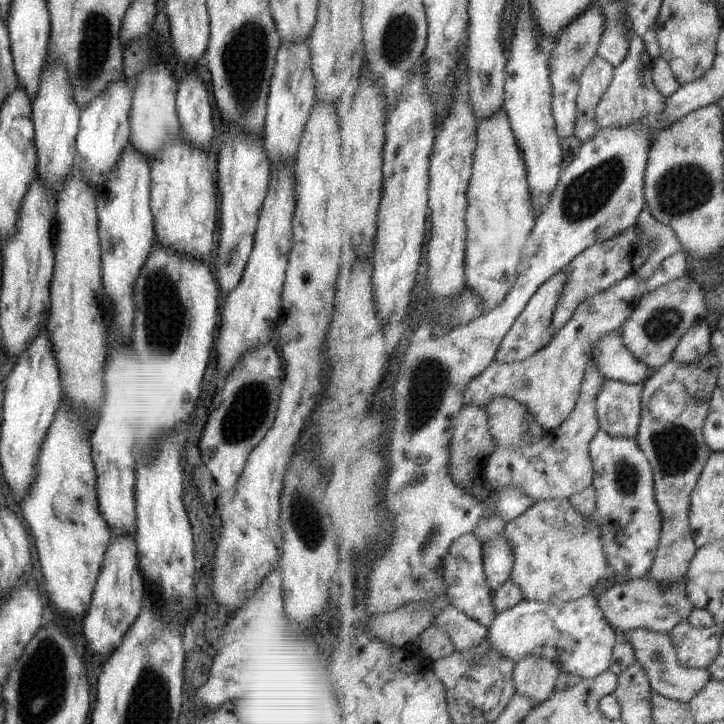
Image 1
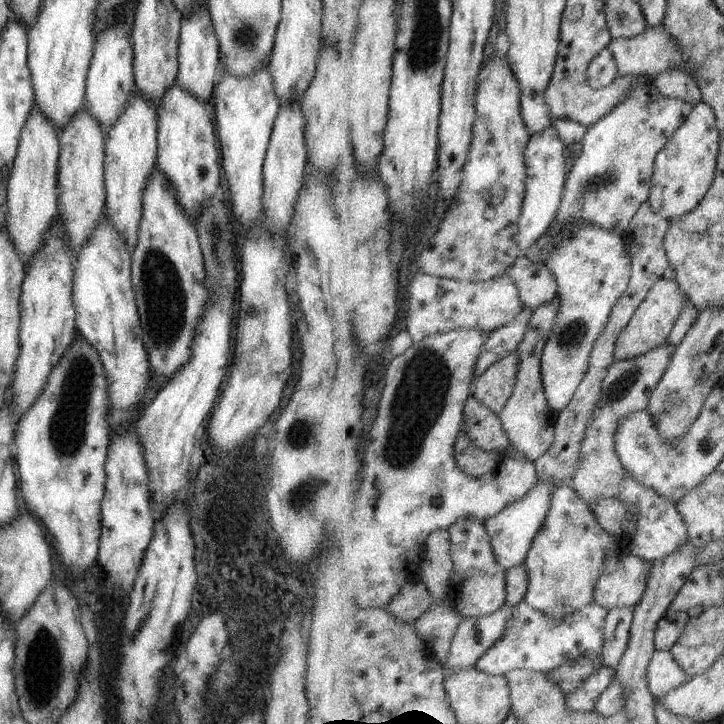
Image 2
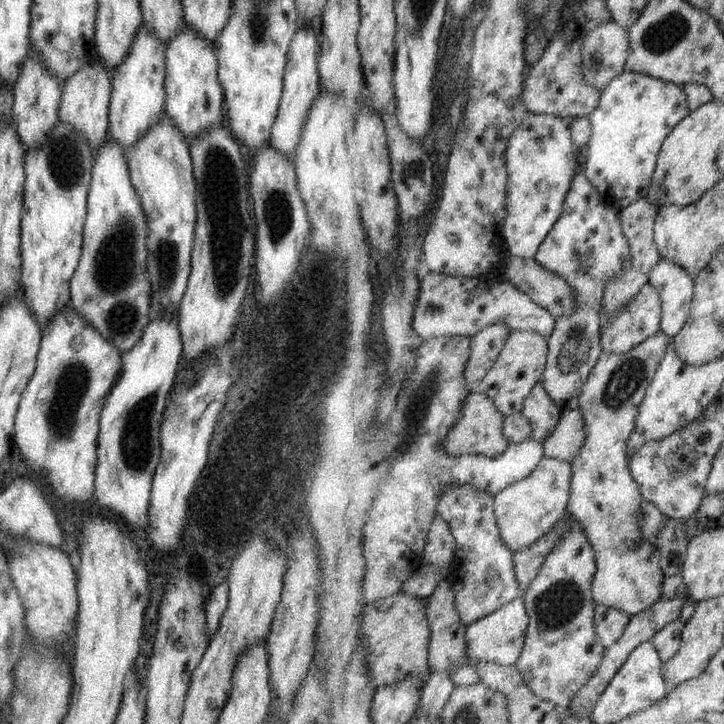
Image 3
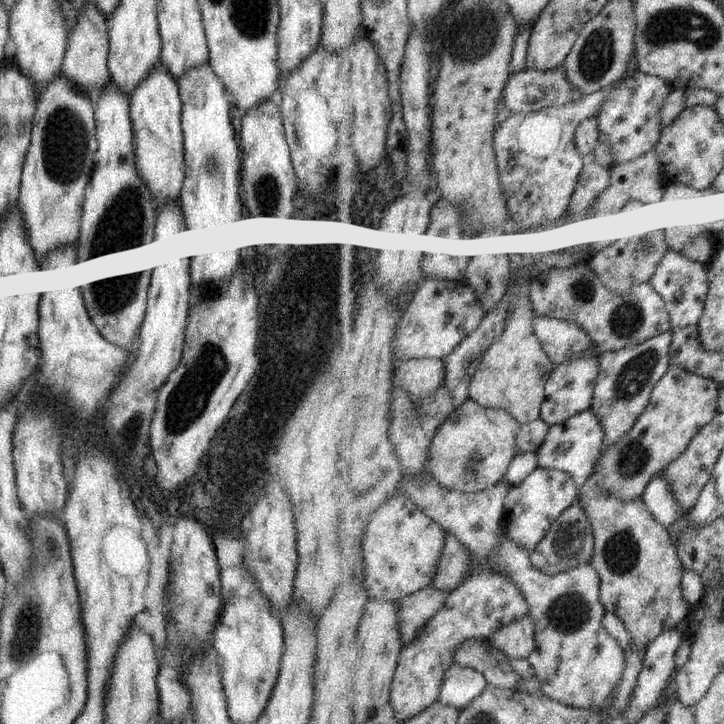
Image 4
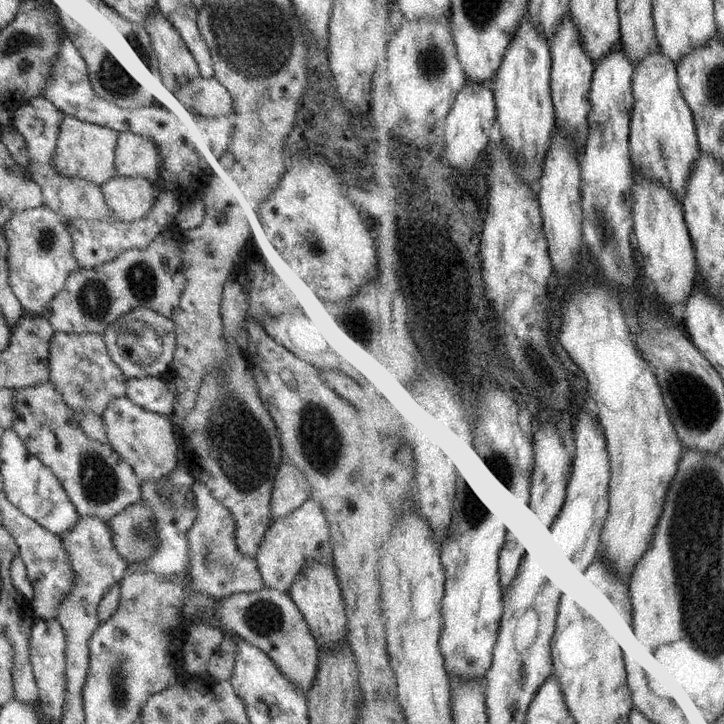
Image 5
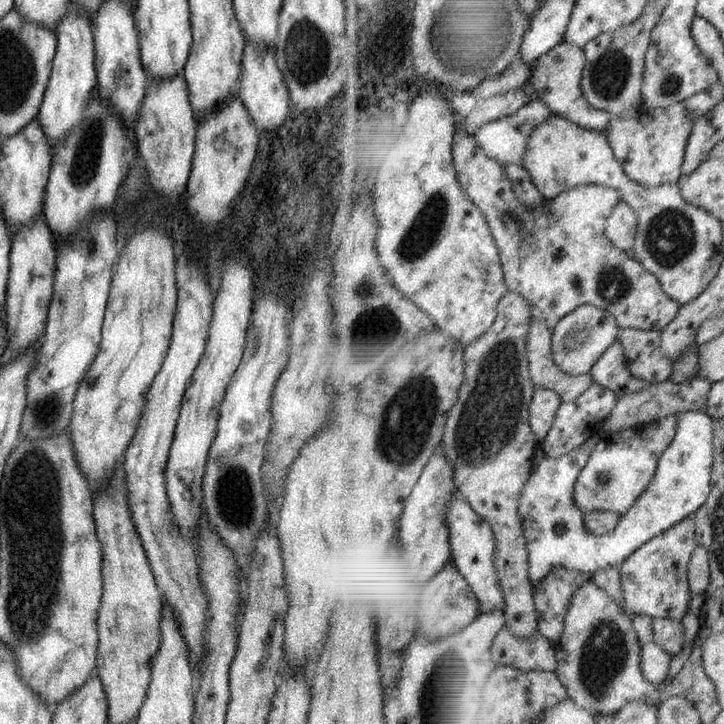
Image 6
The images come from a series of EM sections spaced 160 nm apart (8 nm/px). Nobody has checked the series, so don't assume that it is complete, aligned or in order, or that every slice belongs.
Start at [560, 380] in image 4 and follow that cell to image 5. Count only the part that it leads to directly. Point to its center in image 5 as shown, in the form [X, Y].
[151, 393]

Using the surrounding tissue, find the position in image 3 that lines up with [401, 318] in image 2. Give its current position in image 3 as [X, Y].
[412, 313]

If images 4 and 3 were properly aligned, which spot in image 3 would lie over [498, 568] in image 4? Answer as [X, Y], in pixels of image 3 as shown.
[495, 560]

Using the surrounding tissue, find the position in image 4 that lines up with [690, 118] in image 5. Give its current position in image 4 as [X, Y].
[36, 110]

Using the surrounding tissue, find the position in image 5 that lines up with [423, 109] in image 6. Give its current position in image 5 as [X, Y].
[299, 112]

